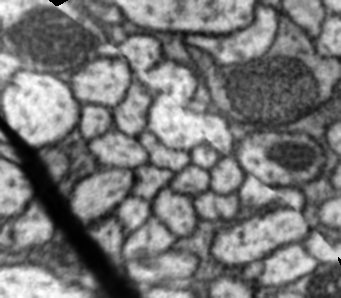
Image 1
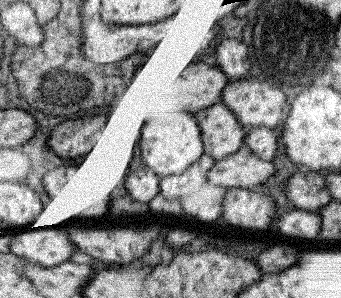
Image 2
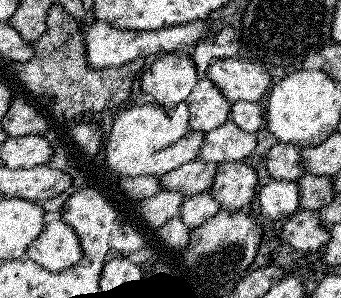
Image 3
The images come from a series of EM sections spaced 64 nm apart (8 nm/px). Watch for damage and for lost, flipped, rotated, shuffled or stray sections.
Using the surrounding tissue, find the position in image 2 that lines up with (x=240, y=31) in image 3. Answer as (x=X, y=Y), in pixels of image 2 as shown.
(x=258, y=43)

